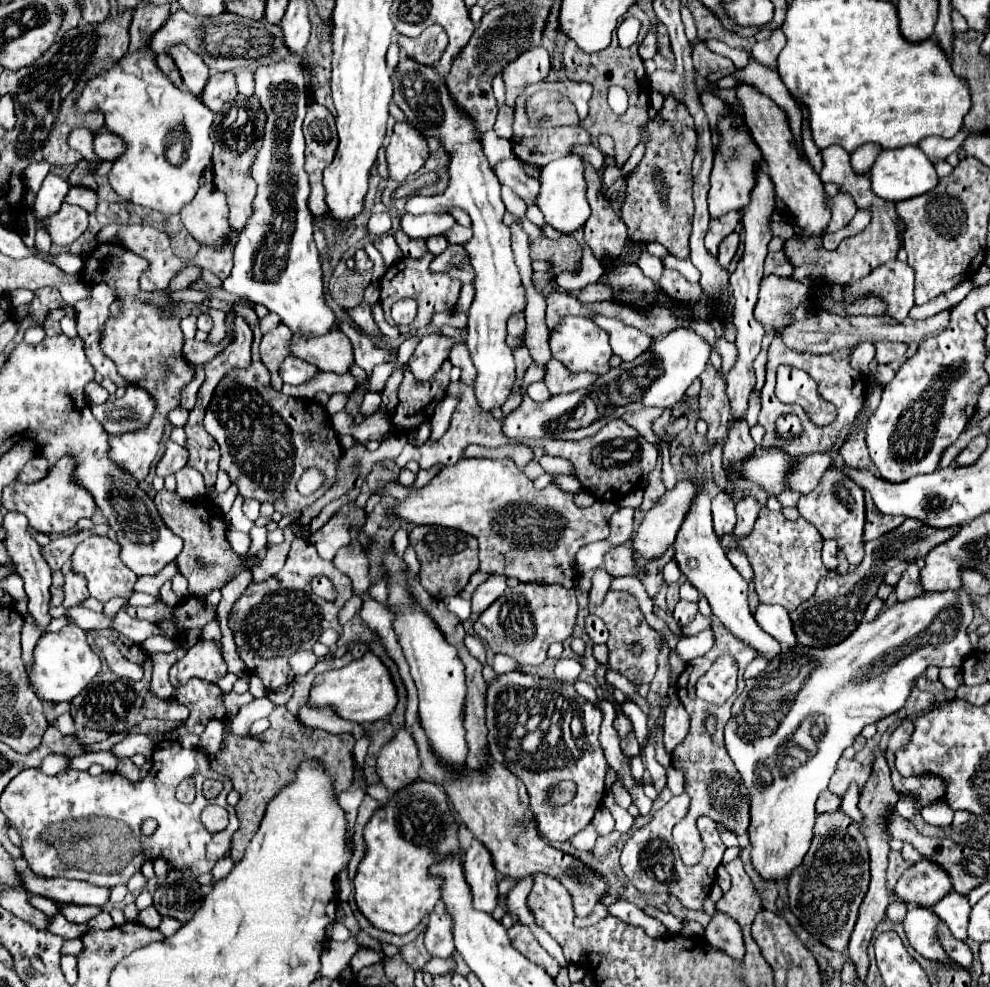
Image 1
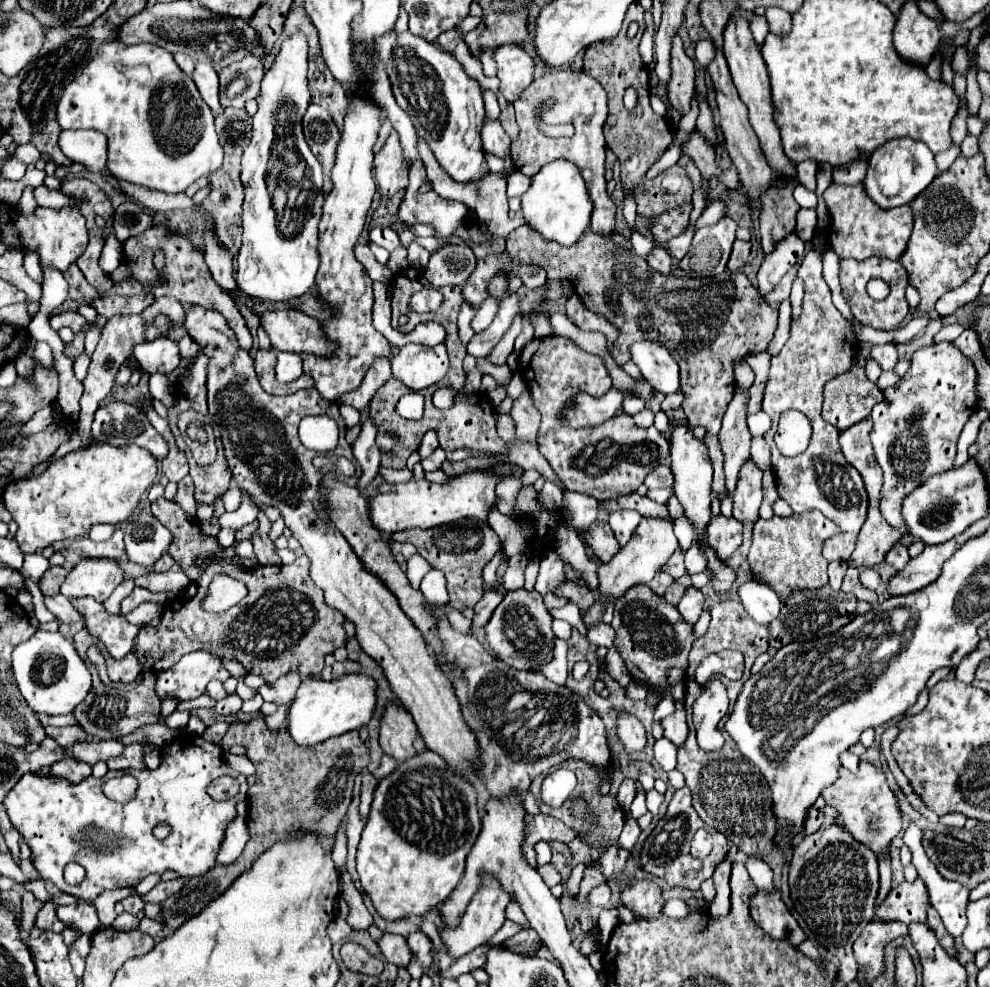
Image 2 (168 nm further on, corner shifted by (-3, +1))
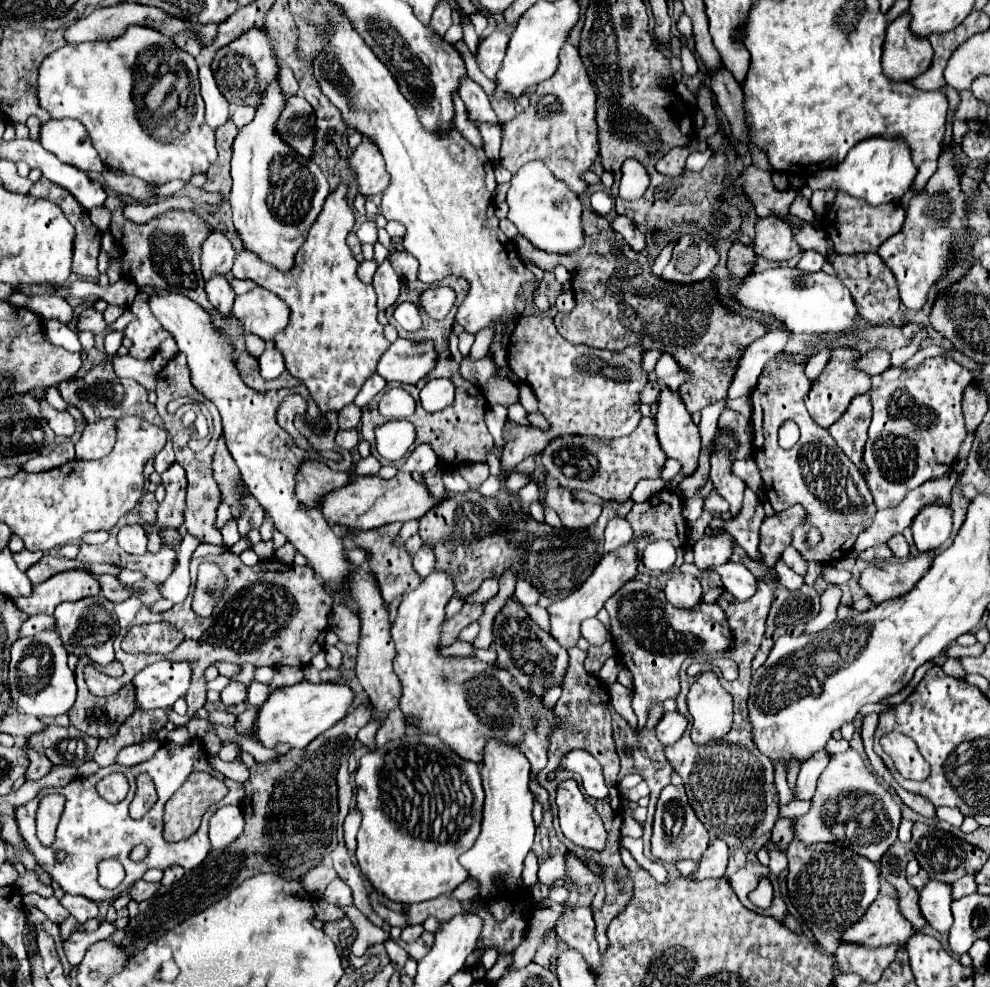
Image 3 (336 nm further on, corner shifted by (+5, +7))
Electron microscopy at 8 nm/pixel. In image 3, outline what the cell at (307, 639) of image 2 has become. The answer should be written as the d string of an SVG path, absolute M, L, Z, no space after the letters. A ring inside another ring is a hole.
M225 552L213 556L213 562L227 574L229 586L213 610L213 616L201 618L191 610L191 596L175 604L169 612L152 613L149 607L143 605L136 616L136 622L154 623L164 620L173 622L177 630L185 634L185 640L171 652L171 654L125 654L121 649L121 636L113 644L115 658L123 664L125 674L123 680L131 682L137 672L145 666L153 664L155 660L189 660L193 668L191 688L185 694L187 700L187 714L193 716L205 704L205 686L201 686L201 670L205 672L217 660L233 662L233 664L253 664L253 666L299 666L305 668L309 660L321 652L325 644L325 634L329 630L329 616L333 612L333 600L325 594L323 586L313 576L309 566L297 564L281 564L277 560L261 560L255 566L245 566L237 554ZM231 570L235 576L231 578Z

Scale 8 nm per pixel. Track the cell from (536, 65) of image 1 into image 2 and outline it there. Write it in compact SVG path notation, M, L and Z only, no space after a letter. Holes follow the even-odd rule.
M503 44L493 56L497 64L499 92L507 102L515 102L517 96L533 82L533 58L517 44Z

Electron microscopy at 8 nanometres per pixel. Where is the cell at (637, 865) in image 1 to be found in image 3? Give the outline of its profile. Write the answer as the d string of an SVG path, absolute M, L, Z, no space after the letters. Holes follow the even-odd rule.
M669 784L663 788L657 810L655 810L655 822L653 822L653 836L651 836L651 854L665 862L665 864L677 864L681 860L701 860L705 848L709 848L709 832L705 832L705 826L697 820L693 808L687 802L683 786Z

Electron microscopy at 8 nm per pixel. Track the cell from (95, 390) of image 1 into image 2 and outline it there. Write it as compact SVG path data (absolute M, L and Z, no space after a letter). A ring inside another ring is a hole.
M81 352L81 356L75 360L75 376L77 376L77 380L83 380L87 376L89 362L91 362L91 358L85 352Z

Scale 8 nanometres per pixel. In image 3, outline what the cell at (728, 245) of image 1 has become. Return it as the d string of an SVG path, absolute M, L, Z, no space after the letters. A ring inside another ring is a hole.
M733 242L729 248L729 258L727 258L727 268L735 276L747 276L755 264L755 252L751 246L745 246L741 242Z

